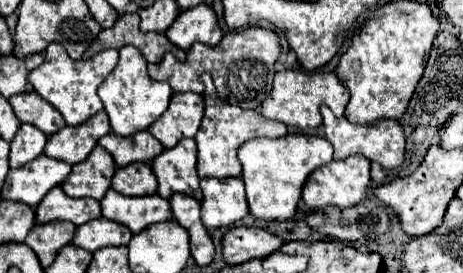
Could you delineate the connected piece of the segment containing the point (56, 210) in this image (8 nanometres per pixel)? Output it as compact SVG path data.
M54 187L52 191L48 191L48 195L36 207L36 223L38 225L64 219L64 221L70 221L76 227L80 227L98 217L102 217L100 201L96 201L92 197L72 199L72 197L64 195L64 191L60 187Z

